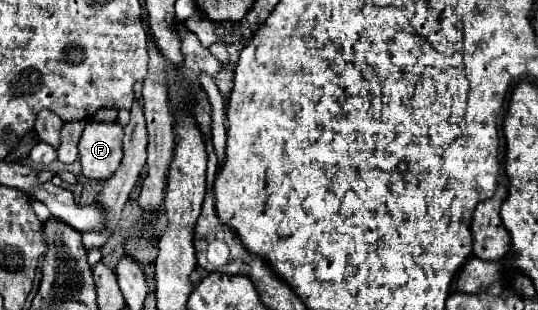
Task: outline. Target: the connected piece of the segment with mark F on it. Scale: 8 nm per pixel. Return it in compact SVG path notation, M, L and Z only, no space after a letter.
M89 122L79 140L81 172L89 180L107 180L121 164L123 128L119 124Z

